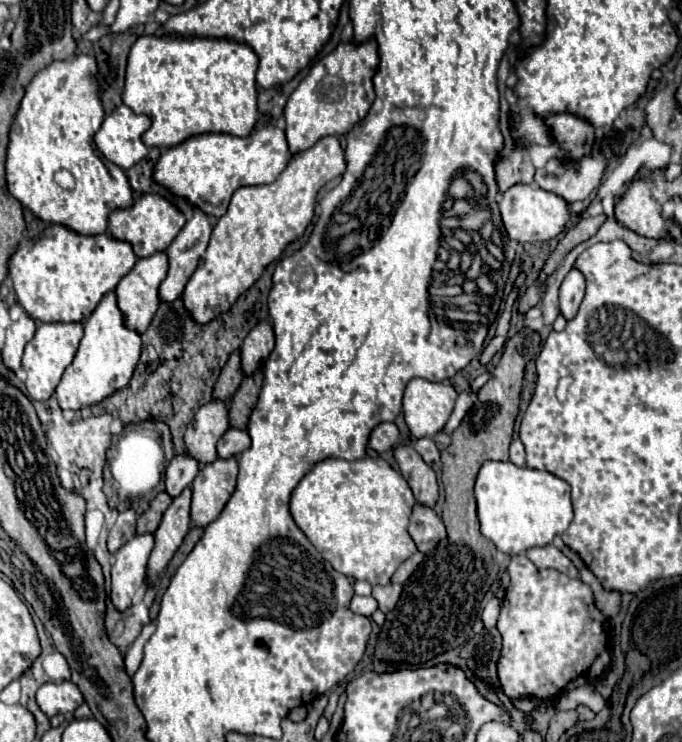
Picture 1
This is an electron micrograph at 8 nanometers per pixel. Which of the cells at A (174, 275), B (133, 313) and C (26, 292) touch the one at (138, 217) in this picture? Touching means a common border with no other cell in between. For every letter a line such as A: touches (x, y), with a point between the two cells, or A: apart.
A: touches (176, 236)
B: touches (151, 255)
C: touches (124, 241)

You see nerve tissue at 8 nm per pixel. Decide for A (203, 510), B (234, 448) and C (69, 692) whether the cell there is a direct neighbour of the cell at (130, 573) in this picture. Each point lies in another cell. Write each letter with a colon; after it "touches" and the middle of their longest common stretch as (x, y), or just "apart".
A: apart
B: apart
C: apart

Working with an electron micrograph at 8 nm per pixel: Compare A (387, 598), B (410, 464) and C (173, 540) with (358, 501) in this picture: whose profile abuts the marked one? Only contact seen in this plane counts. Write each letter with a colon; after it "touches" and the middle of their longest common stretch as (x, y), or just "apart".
A: touches (381, 584)
B: touches (408, 485)
C: apart

